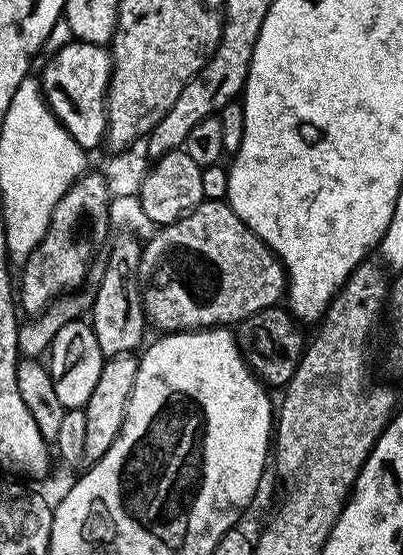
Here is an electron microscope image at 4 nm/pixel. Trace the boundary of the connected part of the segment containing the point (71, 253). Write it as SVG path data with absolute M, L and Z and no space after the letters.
M99 170L91 171L84 171L83 175L73 182L73 186L69 186L61 202L57 202L57 210L53 210L53 218L49 218L49 230L45 230L45 238L41 238L37 250L33 250L33 254L29 254L29 258L22 261L23 277L20 280L18 277L17 280L17 304L22 311L24 308L28 312L26 314L28 317L38 316L50 306L53 300L82 289L82 284L87 280L87 264L94 260L95 251L103 243L104 245L108 243L107 231L111 232L113 228L110 222L109 206L112 195L107 188L104 173Z

